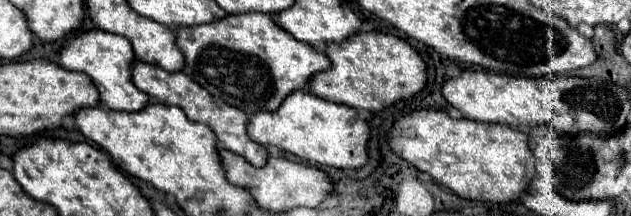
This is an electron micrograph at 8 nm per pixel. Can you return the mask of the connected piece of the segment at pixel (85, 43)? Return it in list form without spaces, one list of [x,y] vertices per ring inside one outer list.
[[[92,29],[70,37],[58,51],[58,65],[62,69],[86,73],[100,93],[100,103],[114,111],[138,111],[142,109],[150,97],[138,91],[130,81],[130,65],[134,61],[134,51],[126,37],[118,37],[108,31]]]

